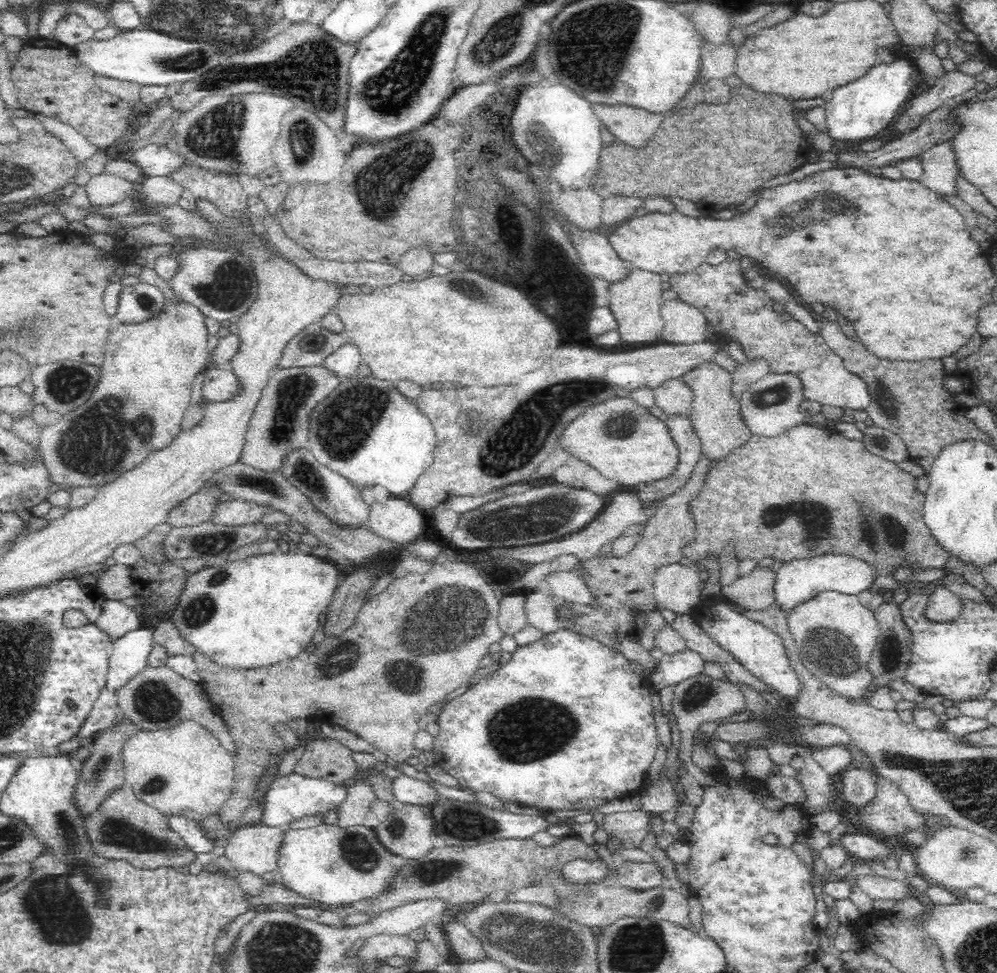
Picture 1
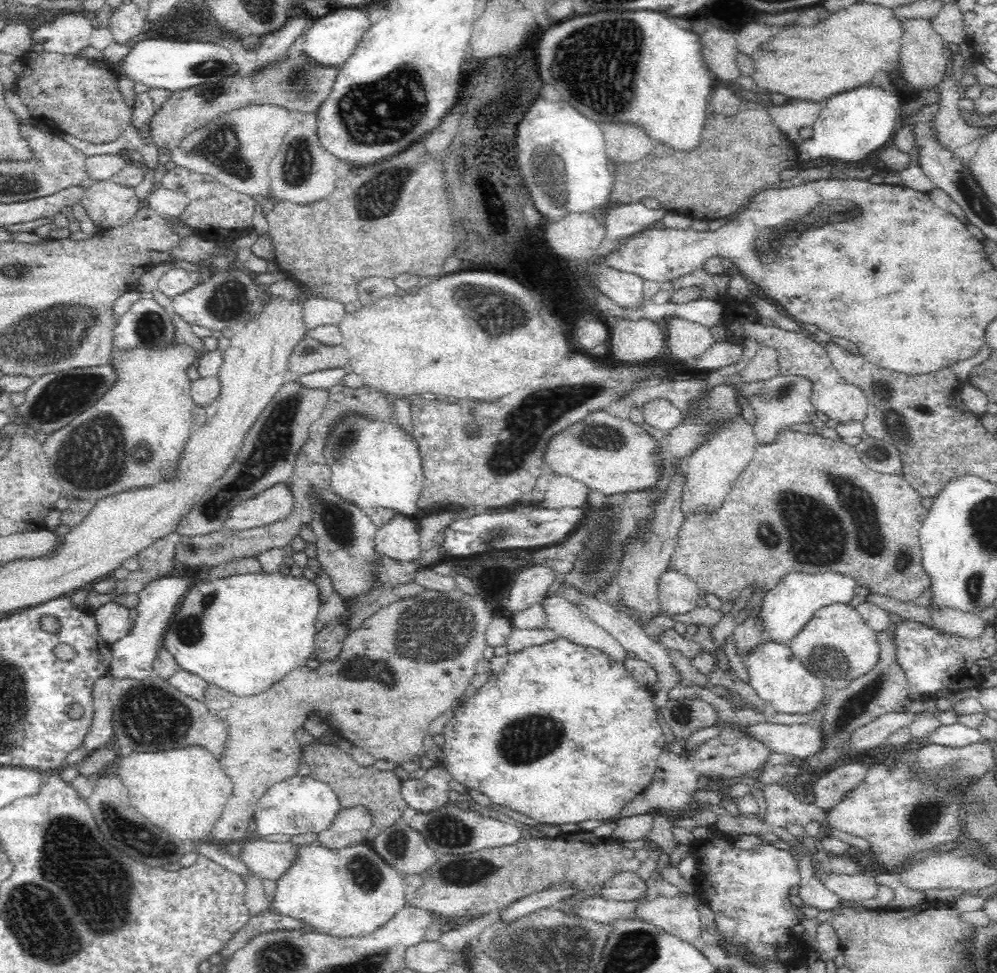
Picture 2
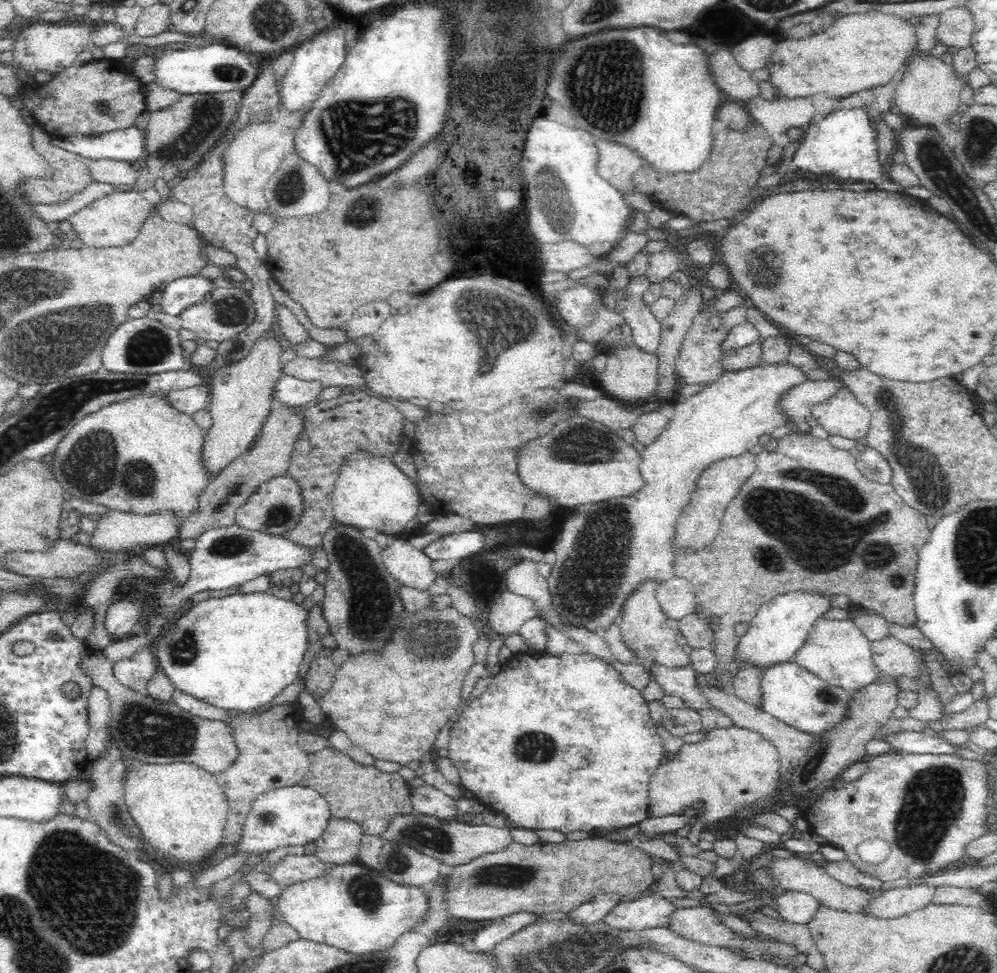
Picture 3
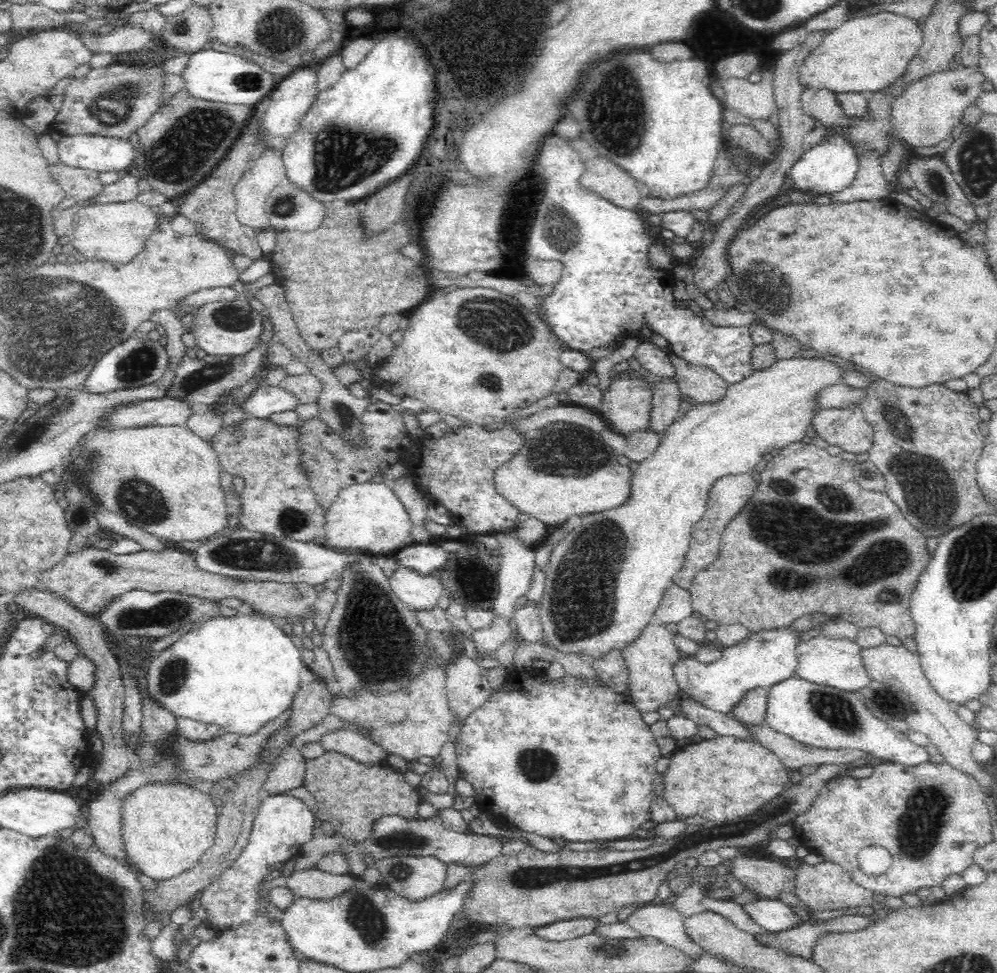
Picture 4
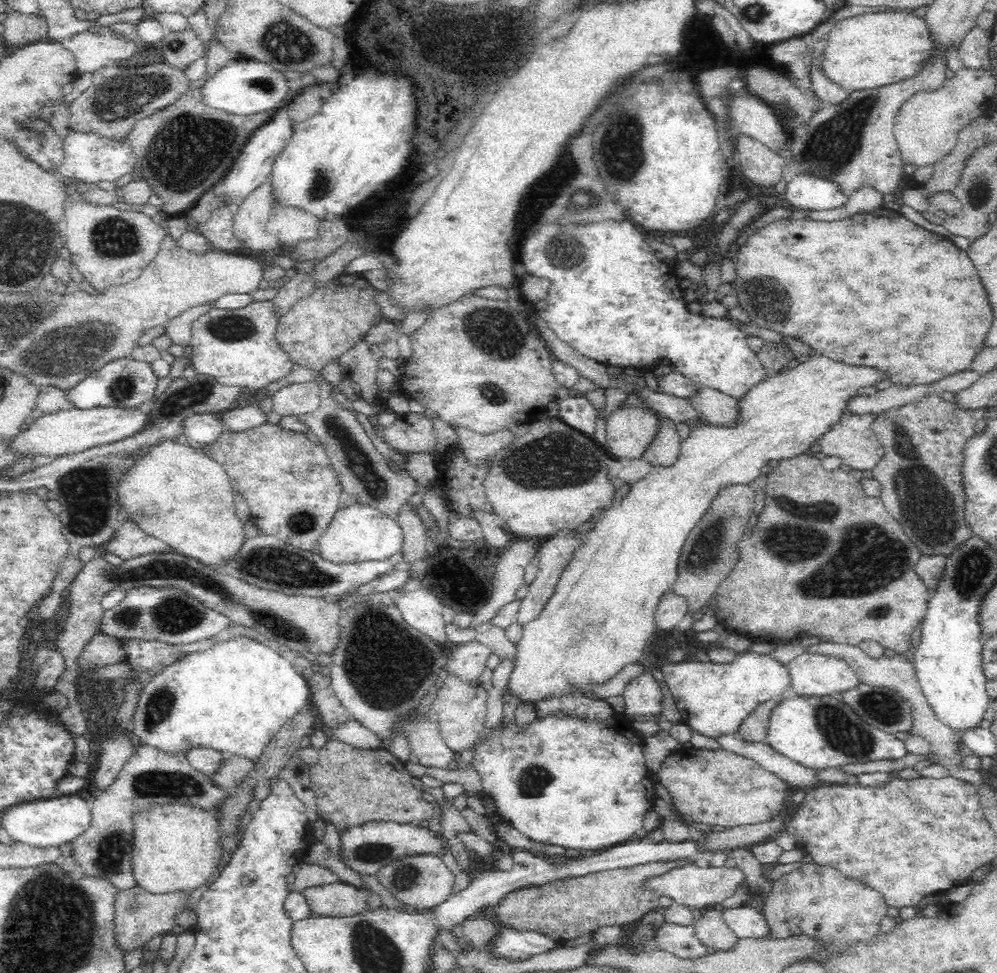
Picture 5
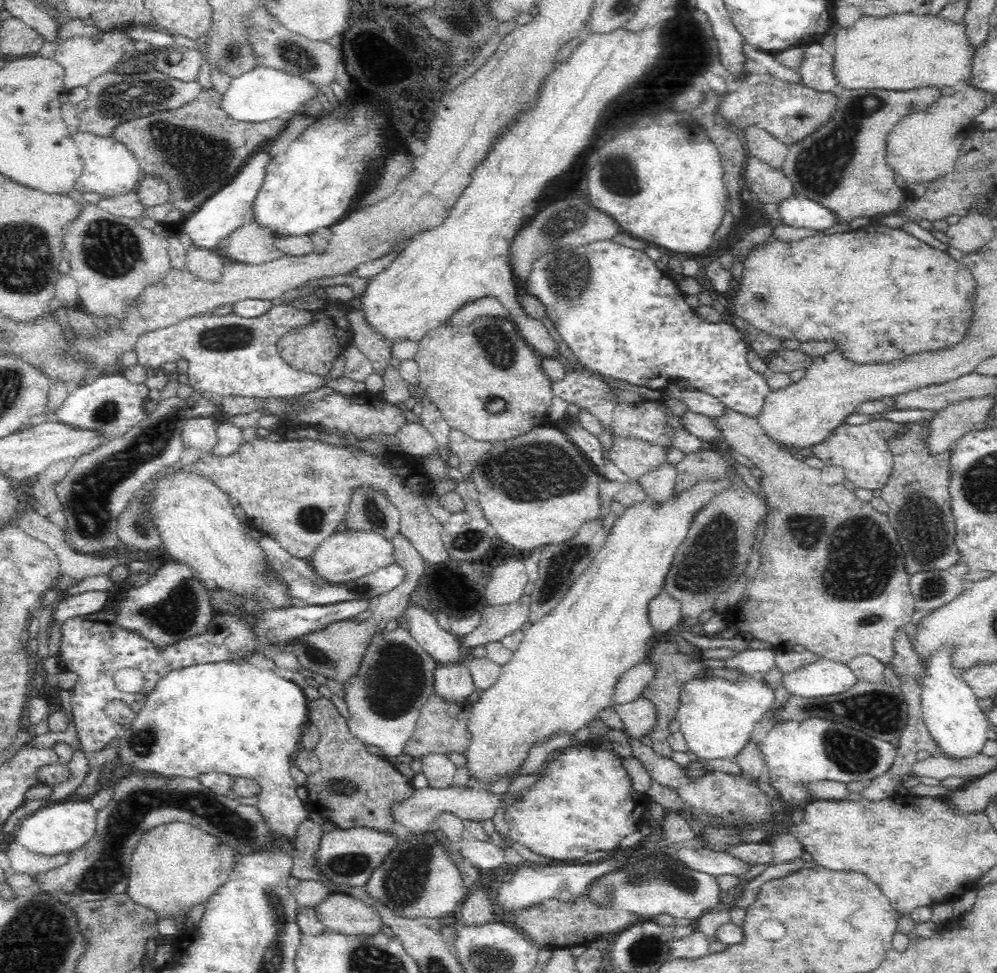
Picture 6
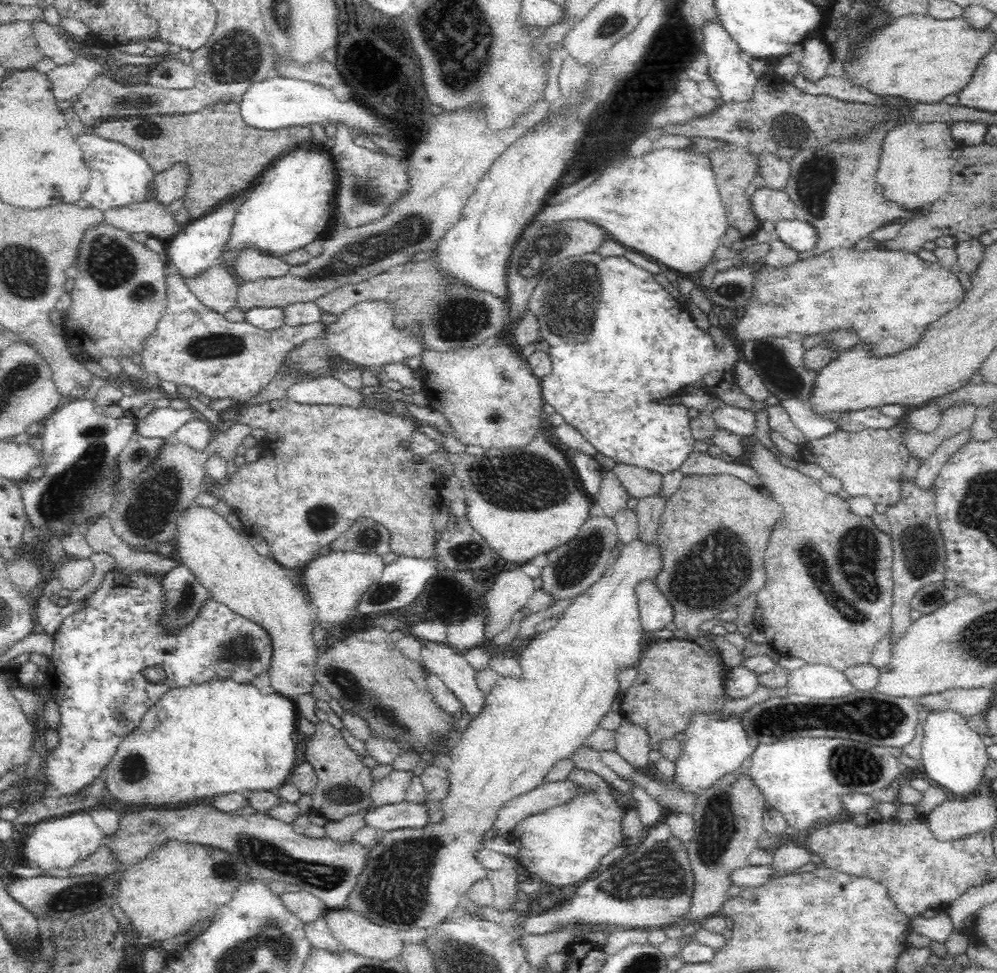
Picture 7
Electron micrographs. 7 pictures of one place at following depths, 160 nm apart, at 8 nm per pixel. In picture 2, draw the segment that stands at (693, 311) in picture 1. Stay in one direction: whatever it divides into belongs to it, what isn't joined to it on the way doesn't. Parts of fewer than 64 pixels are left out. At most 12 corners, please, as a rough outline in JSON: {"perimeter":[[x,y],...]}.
{"perimeter":[[682,317],[661,321],[666,349],[689,361],[715,344],[708,327]]}

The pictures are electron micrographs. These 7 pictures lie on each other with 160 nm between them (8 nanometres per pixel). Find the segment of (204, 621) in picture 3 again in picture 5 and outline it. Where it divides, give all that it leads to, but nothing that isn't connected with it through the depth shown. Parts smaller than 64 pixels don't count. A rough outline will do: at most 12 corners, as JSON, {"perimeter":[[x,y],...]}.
{"perimeter":[[214,640],[156,672],[137,743],[255,762],[306,706],[288,654]]}

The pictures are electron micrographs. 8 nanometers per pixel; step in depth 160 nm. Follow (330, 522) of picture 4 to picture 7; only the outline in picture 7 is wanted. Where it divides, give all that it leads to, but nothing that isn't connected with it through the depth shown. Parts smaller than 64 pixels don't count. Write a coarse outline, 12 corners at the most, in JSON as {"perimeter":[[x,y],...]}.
{"perimeter":[[328,550],[301,582],[331,634],[355,615],[359,596],[382,576],[384,557]]}

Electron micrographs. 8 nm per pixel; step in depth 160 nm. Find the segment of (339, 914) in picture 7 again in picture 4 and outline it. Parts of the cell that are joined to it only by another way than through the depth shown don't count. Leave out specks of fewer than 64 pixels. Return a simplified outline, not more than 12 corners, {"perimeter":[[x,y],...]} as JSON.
{"perimeter":[[307,867],[290,873],[294,897],[326,898],[345,891],[350,872]]}

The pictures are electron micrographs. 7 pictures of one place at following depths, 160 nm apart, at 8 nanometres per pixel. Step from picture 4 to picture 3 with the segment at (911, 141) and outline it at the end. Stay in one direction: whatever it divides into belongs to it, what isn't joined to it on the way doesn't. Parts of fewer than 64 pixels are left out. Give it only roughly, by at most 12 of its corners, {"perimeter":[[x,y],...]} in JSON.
{"perimeter":[[912,47],[893,110],[940,126],[964,84],[952,65]]}

